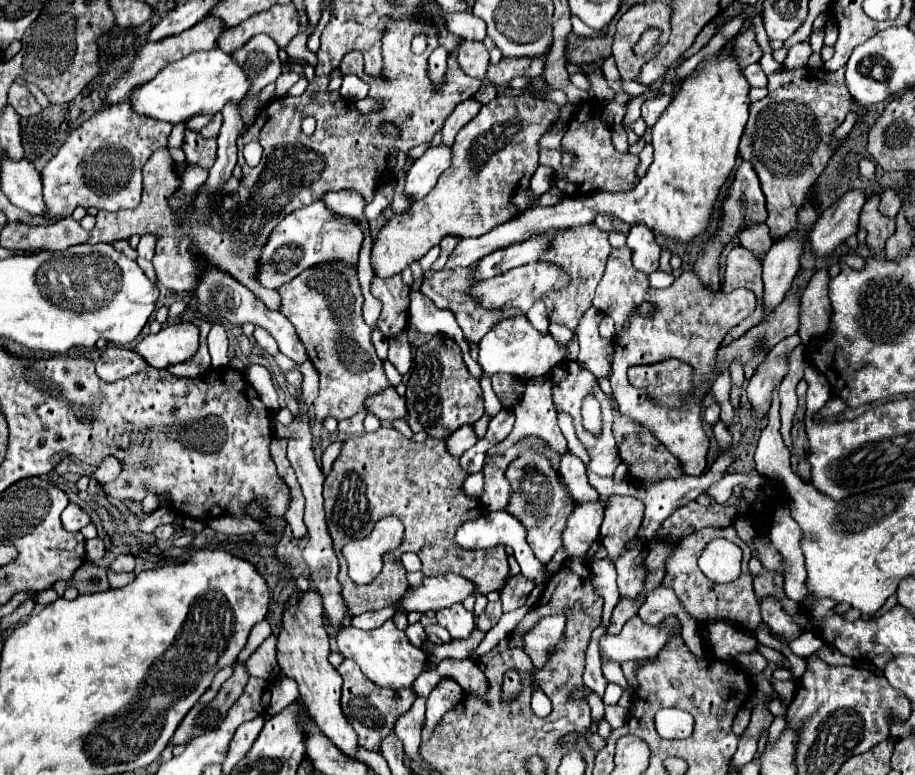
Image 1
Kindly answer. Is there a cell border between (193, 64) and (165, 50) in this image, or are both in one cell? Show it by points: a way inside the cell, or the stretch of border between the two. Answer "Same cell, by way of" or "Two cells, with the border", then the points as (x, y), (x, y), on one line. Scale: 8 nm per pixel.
Two cells, with the border (131, 93), (135, 86), (149, 82), (165, 66), (178, 62), (181, 58), (185, 58), (185, 56), (189, 56), (193, 52), (209, 51), (218, 47)

